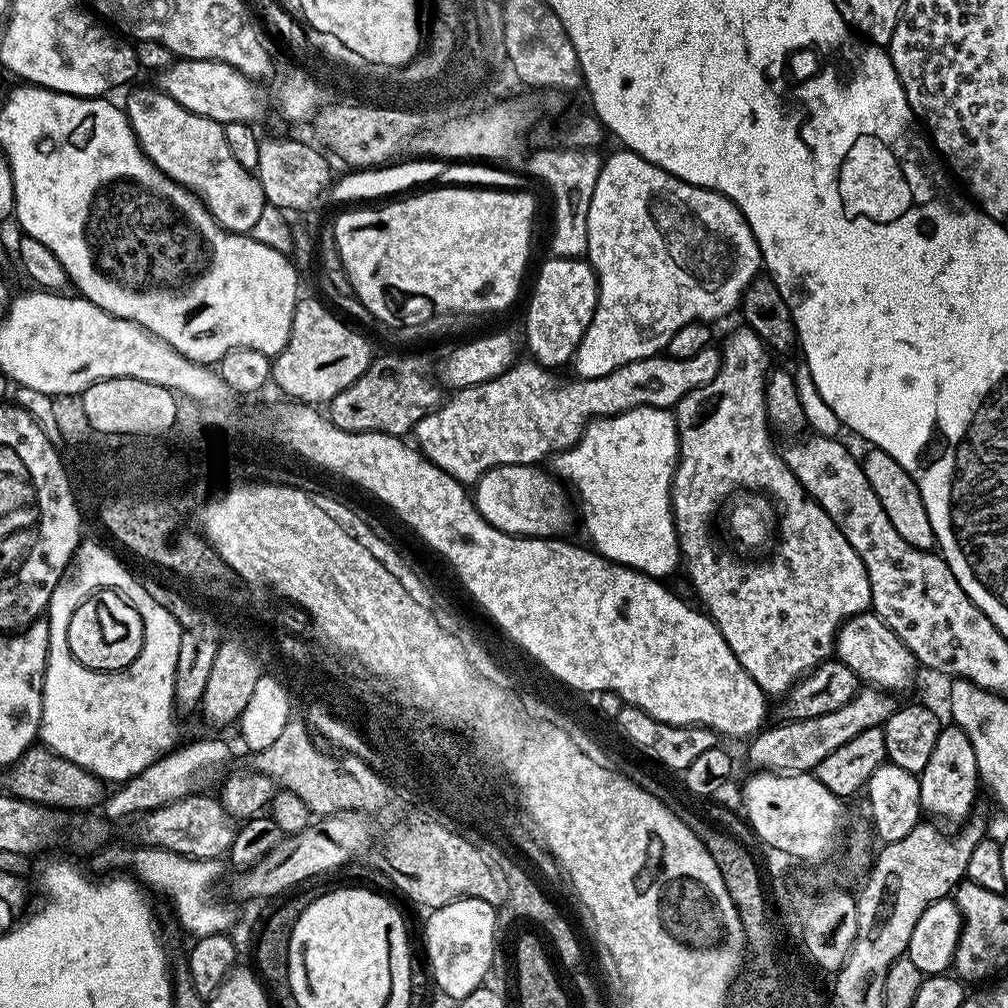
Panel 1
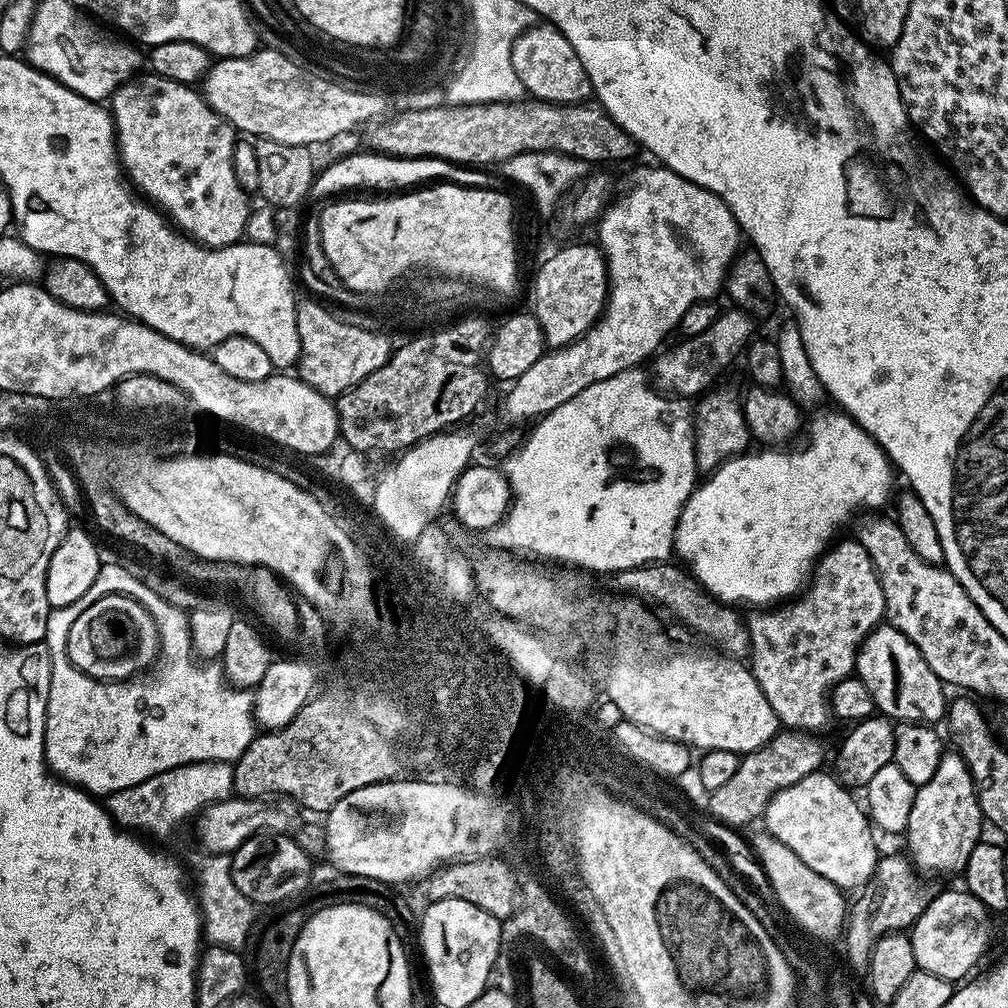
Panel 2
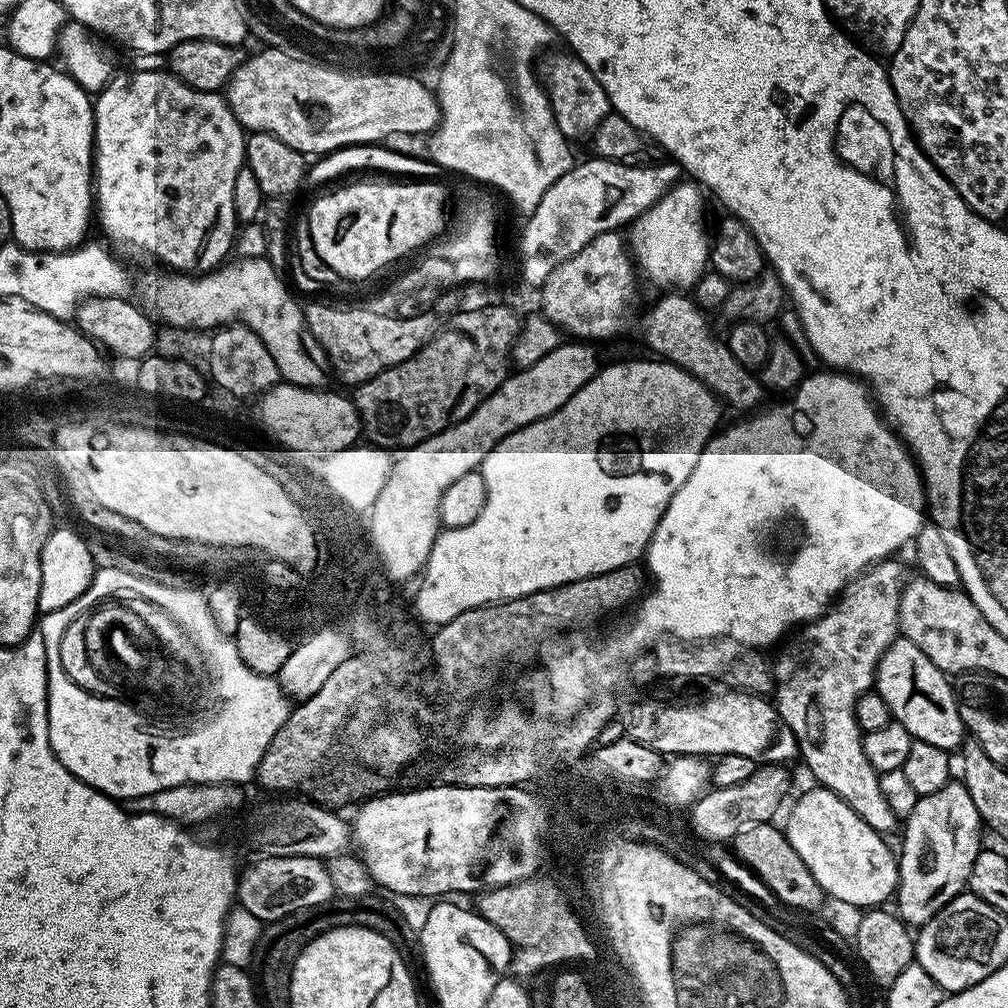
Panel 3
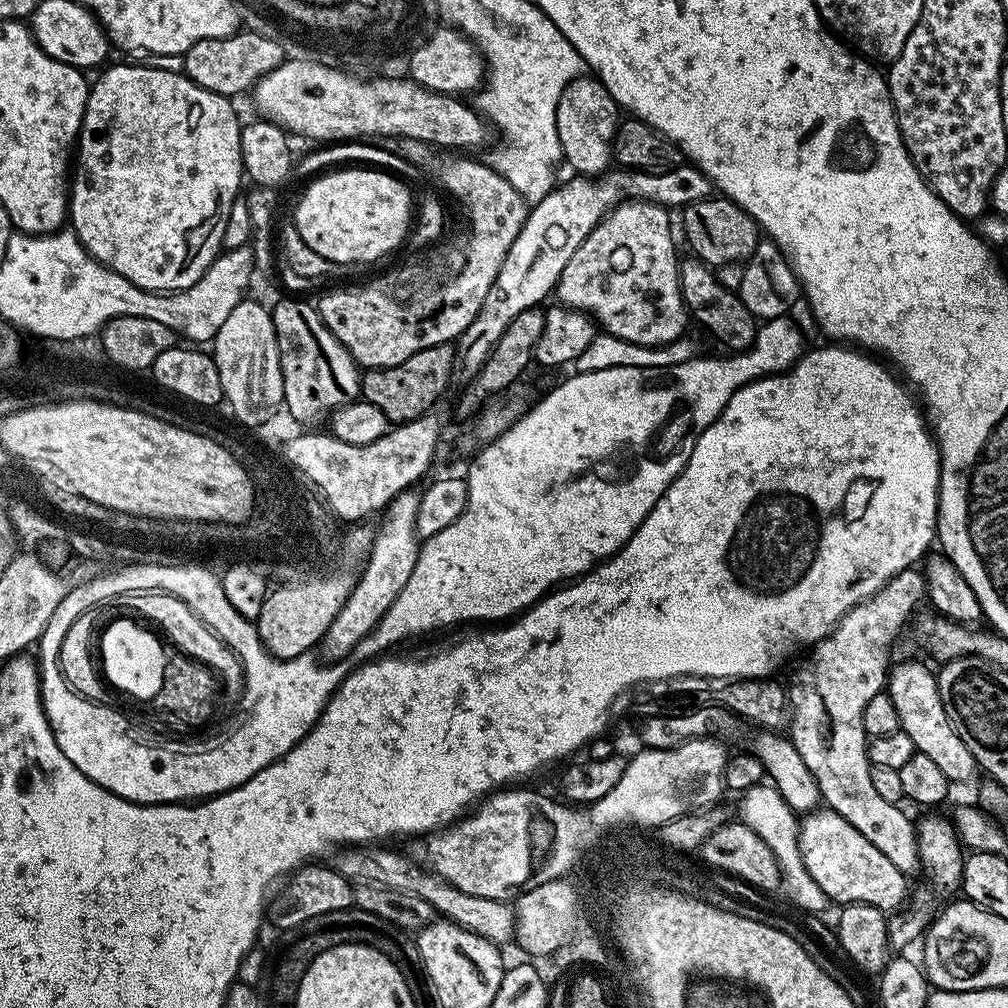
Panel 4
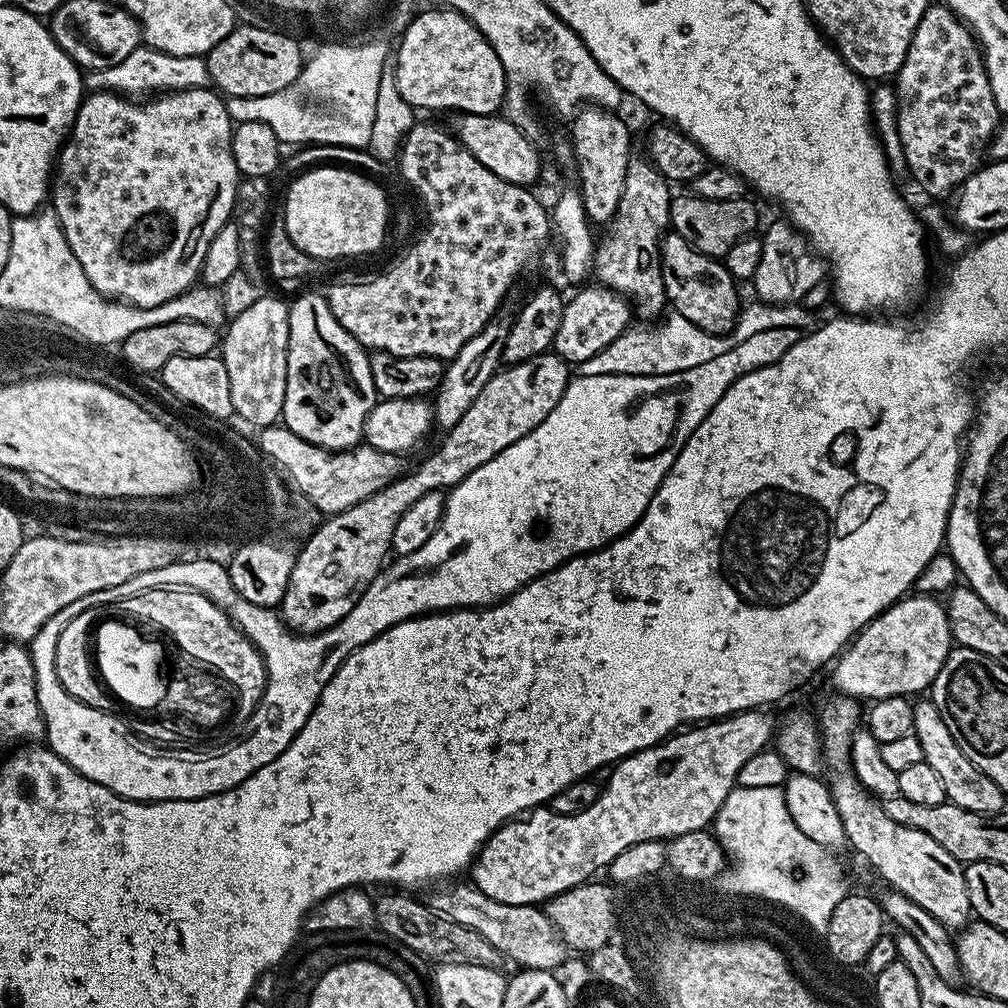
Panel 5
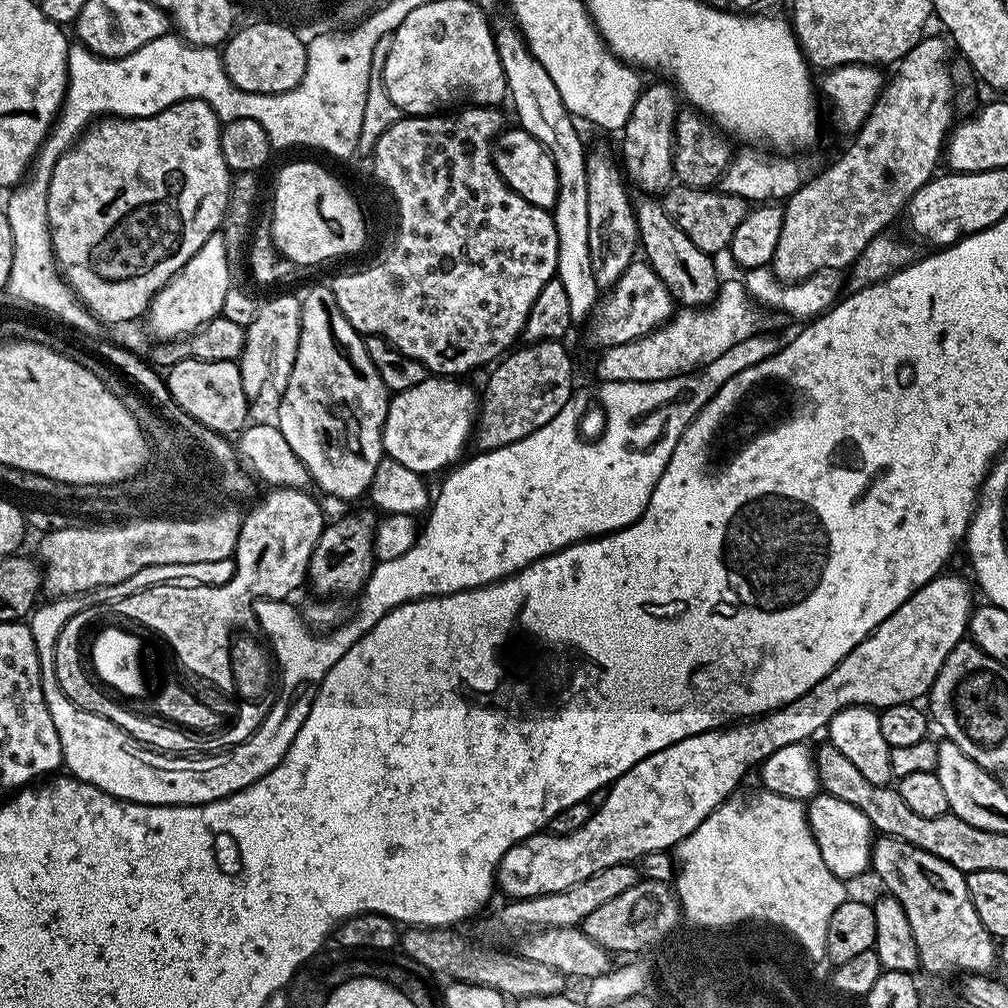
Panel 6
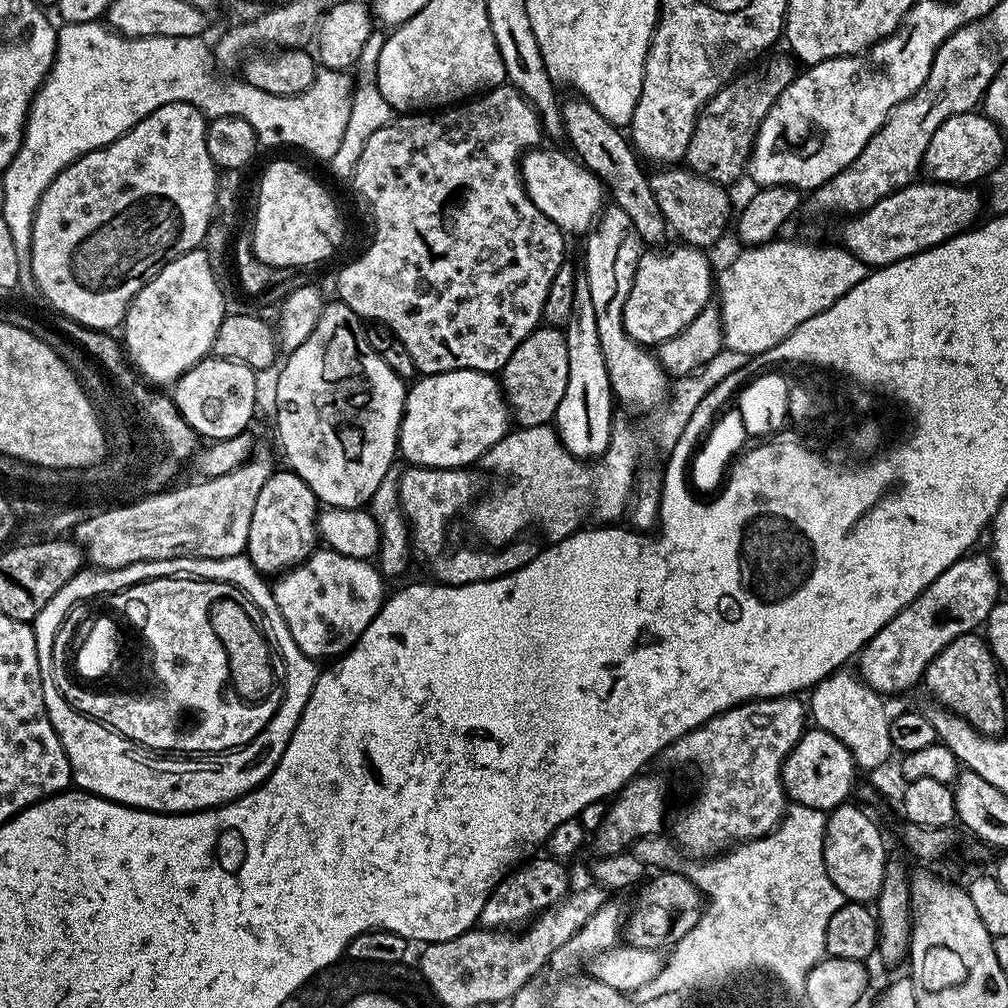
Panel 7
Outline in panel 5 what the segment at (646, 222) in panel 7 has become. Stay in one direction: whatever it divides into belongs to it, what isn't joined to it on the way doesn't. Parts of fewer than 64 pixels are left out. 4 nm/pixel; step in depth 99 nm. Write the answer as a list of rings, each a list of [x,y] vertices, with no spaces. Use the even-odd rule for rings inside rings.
[[[669,231],[661,239],[659,246],[664,298],[671,311],[710,335],[728,335],[742,309],[742,299],[740,300],[739,294],[736,293],[737,281],[733,280],[726,270],[723,259],[694,250],[694,246],[686,242],[686,238],[673,231]]]

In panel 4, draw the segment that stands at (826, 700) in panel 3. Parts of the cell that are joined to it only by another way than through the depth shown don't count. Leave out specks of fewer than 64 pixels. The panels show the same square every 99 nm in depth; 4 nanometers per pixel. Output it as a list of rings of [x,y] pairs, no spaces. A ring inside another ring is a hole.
[[[913,566],[894,574],[886,586],[879,588],[870,598],[863,600],[858,606],[854,606],[836,624],[835,630],[824,640],[811,645],[808,657],[804,665],[792,676],[792,684],[787,685],[788,702],[792,709],[790,721],[790,739],[792,745],[802,754],[802,762],[814,774],[816,784],[820,788],[823,803],[832,811],[842,814],[862,838],[867,838],[898,866],[898,870],[905,874],[912,874],[920,868],[920,851],[916,841],[917,825],[903,812],[900,804],[886,802],[886,798],[880,797],[878,790],[874,790],[872,781],[873,763],[868,759],[868,746],[862,726],[862,714],[866,705],[874,694],[885,691],[886,681],[890,675],[890,663],[888,664],[888,651],[892,643],[900,636],[904,623],[913,619],[914,613],[925,603],[926,585],[923,571]]]

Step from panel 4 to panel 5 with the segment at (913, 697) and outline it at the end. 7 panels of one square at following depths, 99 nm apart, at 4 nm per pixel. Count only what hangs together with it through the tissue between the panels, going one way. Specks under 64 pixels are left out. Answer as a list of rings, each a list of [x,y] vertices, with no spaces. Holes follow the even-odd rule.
[[[931,699],[921,700],[924,701],[919,701],[914,710],[914,734],[918,742],[922,742],[924,763],[937,772],[938,778],[942,778],[942,786],[946,786],[947,803],[987,816],[997,816],[999,812],[1005,811],[1006,793],[989,776],[982,774],[982,770],[978,770],[978,766],[974,766],[974,762],[966,758],[966,754],[962,754],[958,742],[954,742],[954,734],[946,730],[946,722],[942,722],[942,714],[938,714]]]

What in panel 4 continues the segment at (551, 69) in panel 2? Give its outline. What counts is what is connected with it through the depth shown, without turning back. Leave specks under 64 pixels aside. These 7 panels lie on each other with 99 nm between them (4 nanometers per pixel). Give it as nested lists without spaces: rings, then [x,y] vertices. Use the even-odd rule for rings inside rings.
[[[585,74],[570,82],[570,86],[562,90],[562,98],[558,98],[556,125],[564,160],[573,168],[571,171],[593,178],[609,171],[614,164],[616,129],[621,123],[622,109],[614,102],[614,98],[600,80]]]

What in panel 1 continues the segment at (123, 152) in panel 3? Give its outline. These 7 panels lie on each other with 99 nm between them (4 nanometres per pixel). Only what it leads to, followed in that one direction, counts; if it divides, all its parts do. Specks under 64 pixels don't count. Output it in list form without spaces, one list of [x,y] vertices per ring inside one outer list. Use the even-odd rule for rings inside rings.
[[[155,87],[135,88],[131,89],[133,92],[126,103],[128,121],[150,162],[154,162],[162,174],[195,192],[226,230],[251,233],[266,203],[264,191],[256,173],[238,166],[238,158],[230,154],[224,125],[178,106],[174,98]]]

